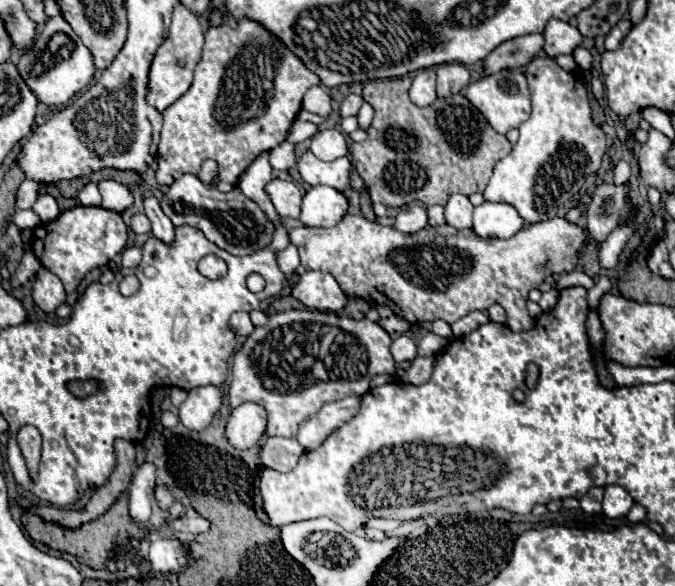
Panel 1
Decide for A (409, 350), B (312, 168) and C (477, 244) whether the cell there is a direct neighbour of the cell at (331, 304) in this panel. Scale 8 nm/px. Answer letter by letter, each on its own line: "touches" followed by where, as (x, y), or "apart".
A: apart
B: apart
C: touches (331, 275)

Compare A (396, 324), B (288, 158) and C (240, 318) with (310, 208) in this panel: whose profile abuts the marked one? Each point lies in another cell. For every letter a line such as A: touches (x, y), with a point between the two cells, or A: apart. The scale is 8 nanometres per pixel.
A: apart
B: apart
C: apart

